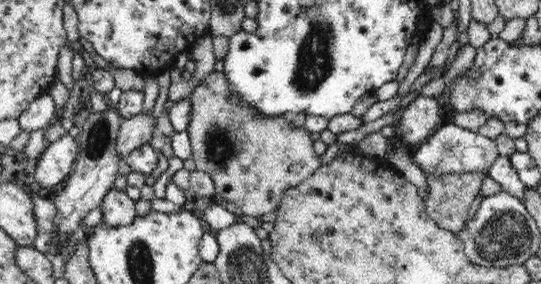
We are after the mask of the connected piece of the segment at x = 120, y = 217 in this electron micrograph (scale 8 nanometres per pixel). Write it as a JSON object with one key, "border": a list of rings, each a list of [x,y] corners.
{"border":[[[112,188],[106,196],[104,202],[100,206],[100,212],[104,214],[104,224],[106,226],[130,226],[136,218],[136,202],[128,196],[128,192],[120,192],[116,188]]]}

